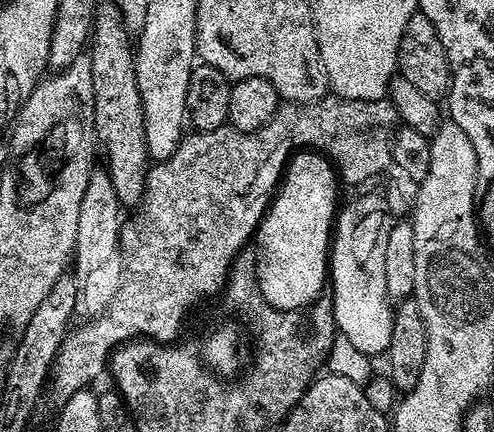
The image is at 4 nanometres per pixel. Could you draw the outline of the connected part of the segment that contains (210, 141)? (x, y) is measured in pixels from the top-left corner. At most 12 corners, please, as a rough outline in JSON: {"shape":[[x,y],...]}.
{"shape":[[390,98],[284,102],[147,172],[123,280],[64,339],[62,405],[111,352],[176,342],[224,290],[296,149],[392,166]]}

